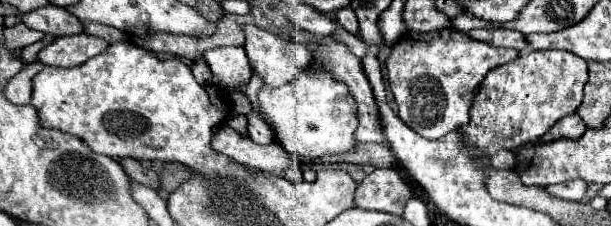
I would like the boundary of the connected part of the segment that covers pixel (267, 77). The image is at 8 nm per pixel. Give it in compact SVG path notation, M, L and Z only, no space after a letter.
M245 26L243 30L245 30L245 36L247 36L245 50L247 50L251 70L263 80L263 86L267 86L267 88L279 88L279 86L289 84L299 74L299 70L303 70L311 60L309 48L305 48L301 44L289 42L289 40L285 40L281 36L275 36L267 30L261 30L261 28Z

